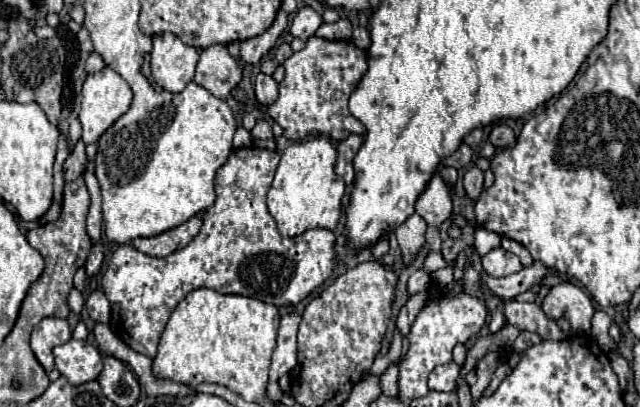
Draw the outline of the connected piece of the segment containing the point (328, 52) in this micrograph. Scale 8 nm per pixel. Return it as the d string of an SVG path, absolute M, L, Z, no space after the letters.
M312 36L306 48L294 52L286 62L286 76L280 82L280 96L274 104L262 106L264 112L282 126L290 140L304 140L308 136L324 136L328 140L344 140L348 134L364 134L366 128L348 110L348 100L362 76L368 70L366 52L356 48L350 40L322 40Z

